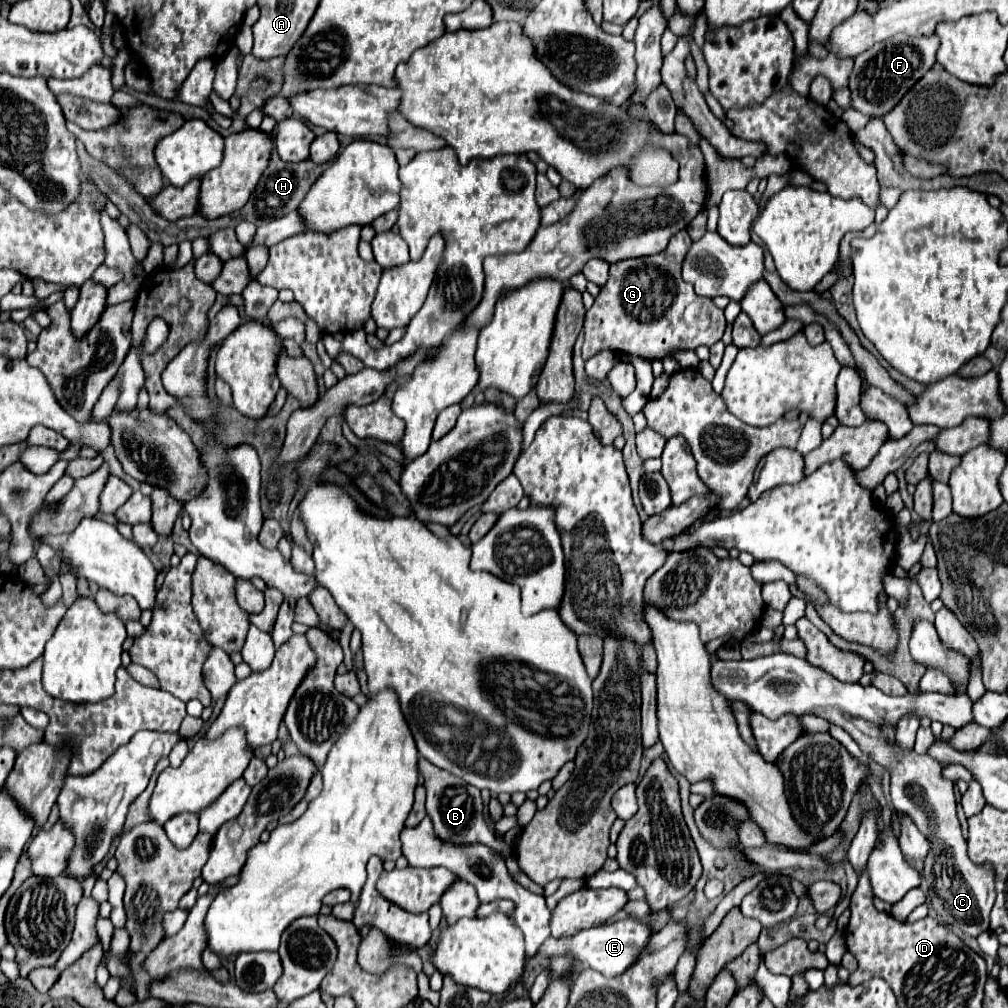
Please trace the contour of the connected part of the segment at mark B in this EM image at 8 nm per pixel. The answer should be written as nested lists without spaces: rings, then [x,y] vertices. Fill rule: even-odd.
[[[418,759],[418,771],[420,775],[424,777],[424,787],[426,787],[426,811],[428,815],[432,817],[432,823],[434,823],[434,831],[440,839],[444,841],[450,841],[450,843],[458,843],[458,845],[464,845],[464,843],[484,843],[492,849],[502,849],[502,855],[508,859],[510,857],[510,851],[506,847],[504,841],[498,841],[490,829],[486,827],[484,823],[484,817],[482,817],[482,799],[480,799],[480,789],[468,785],[464,779],[458,779],[450,773],[446,773],[444,769],[440,767],[434,767],[430,761],[426,759]]]

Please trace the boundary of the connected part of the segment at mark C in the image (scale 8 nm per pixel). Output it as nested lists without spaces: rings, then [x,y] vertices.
[[[818,709],[814,715],[824,717],[836,725],[840,725],[844,731],[848,731],[854,741],[860,745],[860,749],[868,756],[874,757],[880,765],[890,767],[892,787],[890,797],[892,805],[898,811],[906,811],[920,833],[930,841],[930,853],[924,859],[922,879],[928,889],[928,899],[932,909],[938,913],[938,917],[952,925],[962,929],[966,935],[978,937],[982,931],[990,929],[990,909],[996,899],[994,891],[994,871],[986,867],[986,863],[976,865],[972,859],[968,859],[966,851],[966,839],[960,829],[960,821],[956,815],[956,797],[954,797],[954,783],[942,775],[942,765],[936,759],[920,757],[916,753],[900,755],[896,747],[890,747],[886,739],[880,733],[880,727],[874,723],[868,723],[864,719],[852,717],[840,709]]]

